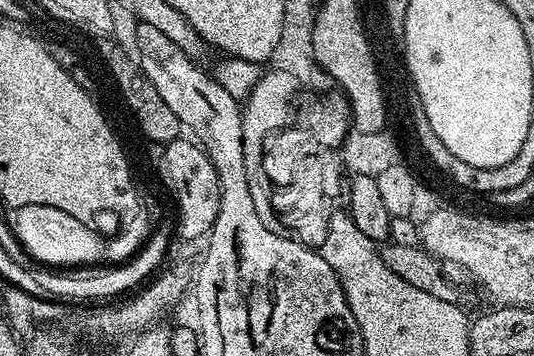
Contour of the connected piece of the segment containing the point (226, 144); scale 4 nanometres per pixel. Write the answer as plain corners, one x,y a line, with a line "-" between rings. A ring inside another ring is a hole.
147,22
135,23
134,36
138,55
136,60
142,74
160,93
164,104
172,109
179,125
186,127
197,140
216,168
217,180
221,188
221,200
226,202
226,190
250,190
248,176
250,168
248,156
244,154
244,134
240,104
223,88
219,81
210,80
188,58
189,54
183,47
176,45
160,28

